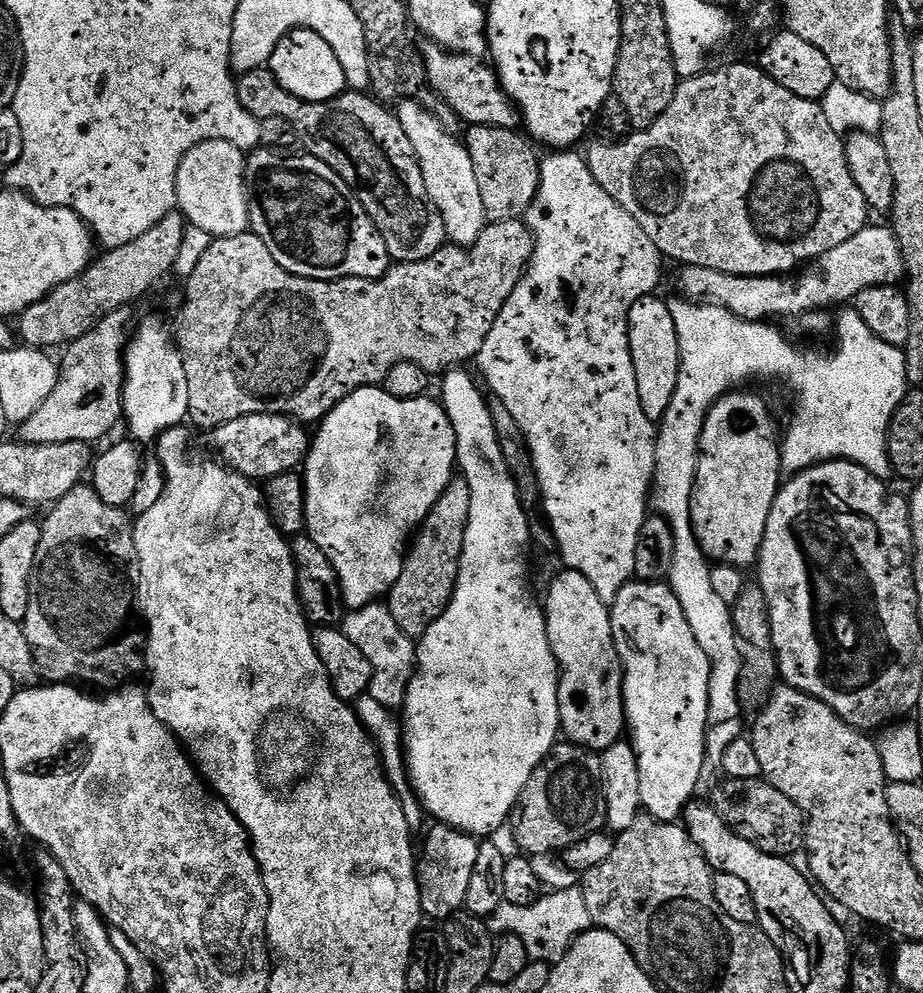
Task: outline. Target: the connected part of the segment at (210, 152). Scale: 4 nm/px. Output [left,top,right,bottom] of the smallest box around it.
[177,138,250,239]

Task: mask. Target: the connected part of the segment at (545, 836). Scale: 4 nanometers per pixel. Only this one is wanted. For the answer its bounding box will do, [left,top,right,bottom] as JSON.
[514,754,607,858]

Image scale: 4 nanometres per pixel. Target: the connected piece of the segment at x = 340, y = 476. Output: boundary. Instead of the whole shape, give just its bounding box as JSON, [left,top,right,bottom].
[302,386,457,609]

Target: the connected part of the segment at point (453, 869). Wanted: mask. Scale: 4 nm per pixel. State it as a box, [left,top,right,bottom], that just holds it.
[416,822,481,922]

